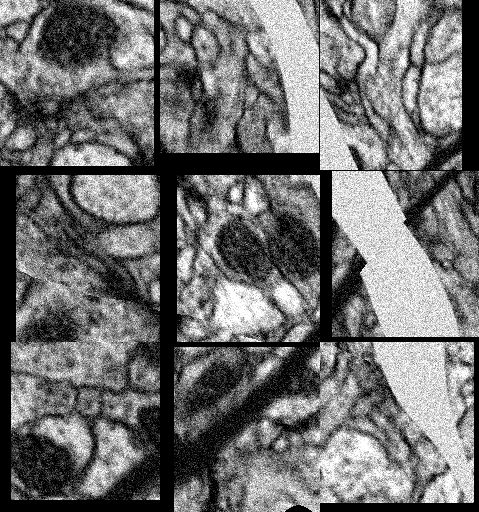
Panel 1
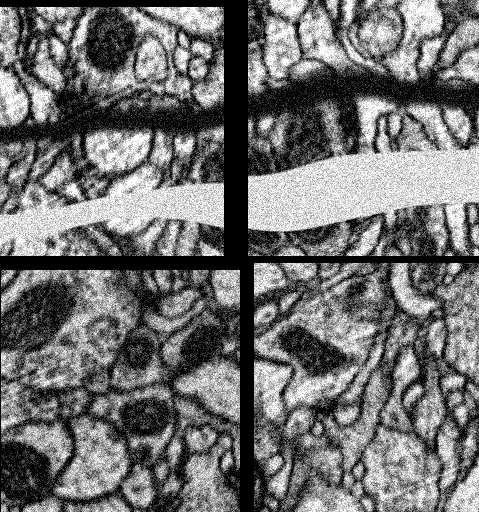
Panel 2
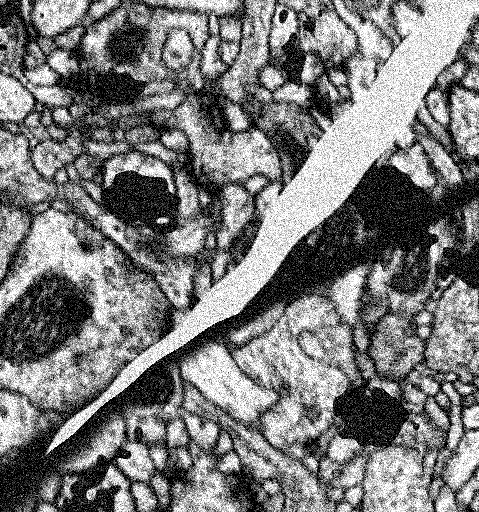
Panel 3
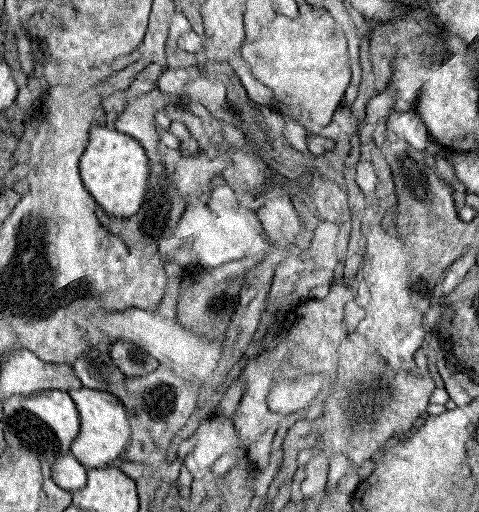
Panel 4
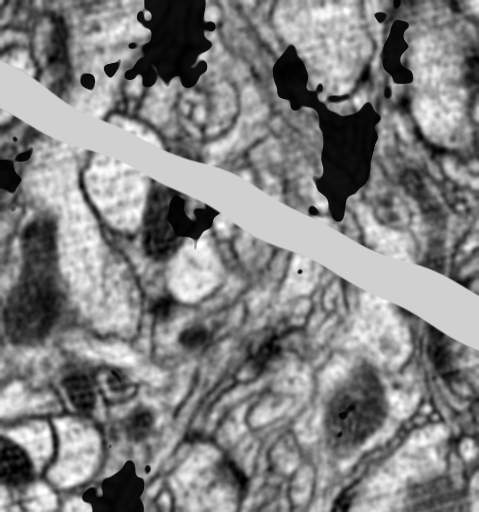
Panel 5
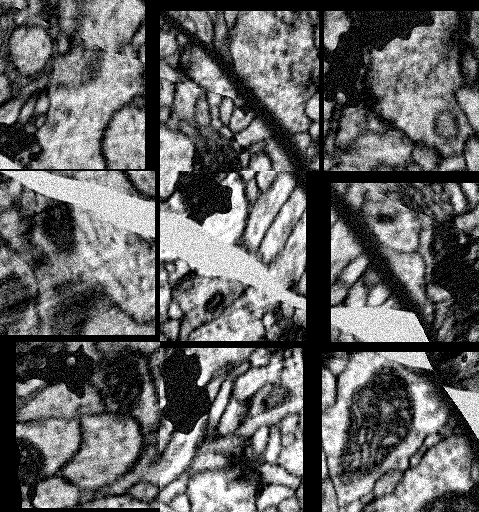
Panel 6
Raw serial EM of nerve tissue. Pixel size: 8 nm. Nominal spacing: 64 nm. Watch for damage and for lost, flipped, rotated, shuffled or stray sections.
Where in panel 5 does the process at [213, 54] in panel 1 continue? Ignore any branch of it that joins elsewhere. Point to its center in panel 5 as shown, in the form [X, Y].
[212, 15]

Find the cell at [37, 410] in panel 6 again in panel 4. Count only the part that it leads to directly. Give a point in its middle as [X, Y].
[26, 373]

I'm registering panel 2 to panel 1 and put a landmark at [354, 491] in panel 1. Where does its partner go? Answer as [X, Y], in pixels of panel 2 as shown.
[391, 492]

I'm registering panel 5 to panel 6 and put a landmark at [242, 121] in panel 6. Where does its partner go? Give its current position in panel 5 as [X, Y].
[217, 124]

